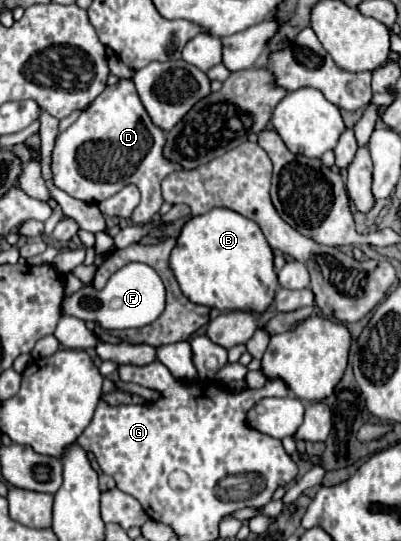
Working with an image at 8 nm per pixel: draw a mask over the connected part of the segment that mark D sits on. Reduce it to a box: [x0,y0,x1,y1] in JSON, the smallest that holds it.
[53,79,177,225]

